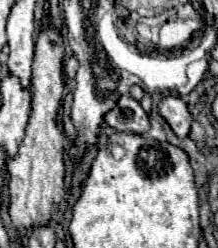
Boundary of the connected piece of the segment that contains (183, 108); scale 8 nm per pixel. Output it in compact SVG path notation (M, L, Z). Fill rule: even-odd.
M175 95L163 97L161 103L159 103L159 113L171 125L171 129L177 137L187 137L189 135L193 117L191 117L191 113L187 109L187 103L183 99L179 99Z

